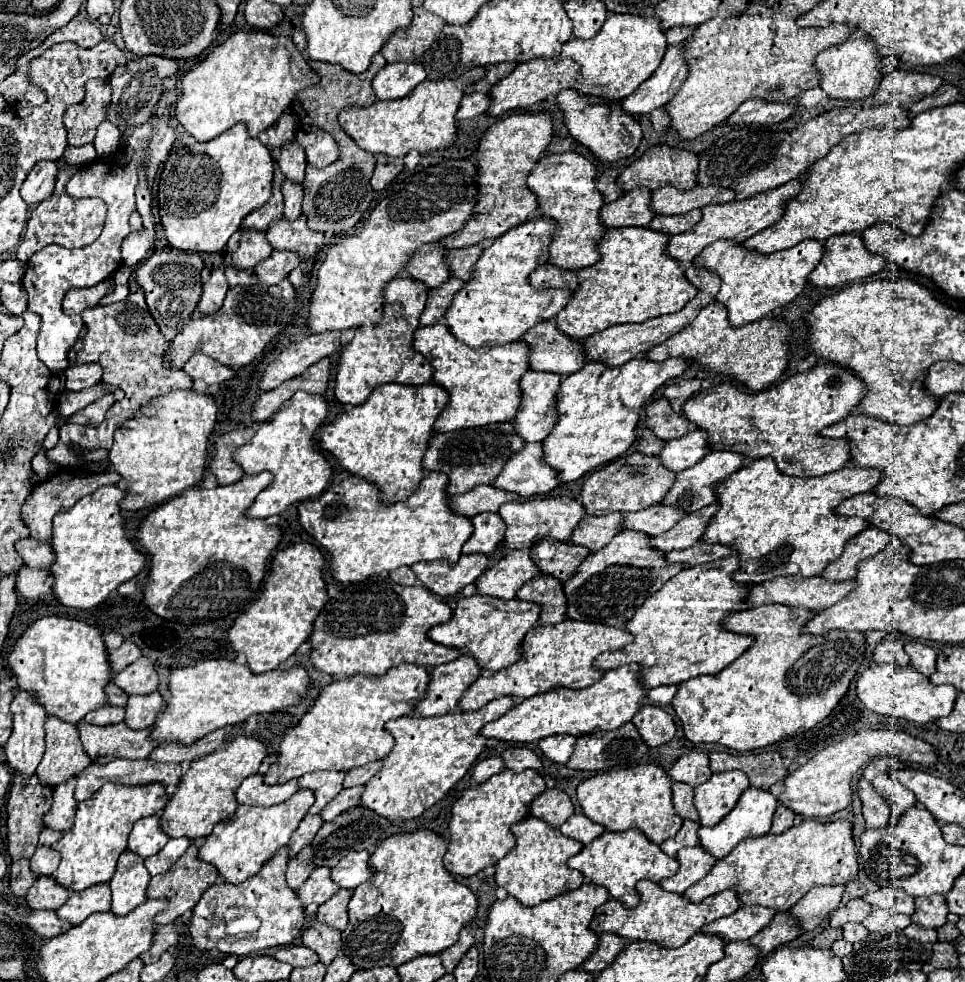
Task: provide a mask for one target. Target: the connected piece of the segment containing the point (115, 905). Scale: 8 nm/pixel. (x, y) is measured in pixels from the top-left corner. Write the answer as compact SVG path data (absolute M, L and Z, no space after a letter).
M124 851L118 859L114 877L110 879L112 889L112 911L116 915L126 915L134 907L146 901L150 873L144 867L144 859L136 857L132 851Z

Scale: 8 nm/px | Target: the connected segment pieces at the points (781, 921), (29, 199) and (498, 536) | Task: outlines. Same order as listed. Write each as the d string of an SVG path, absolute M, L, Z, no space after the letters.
M778 913L766 929L762 929L754 937L750 937L750 943L754 947L758 947L760 957L764 959L774 949L794 941L798 935L800 935L800 929L798 929L796 921L792 921L792 917L788 913Z
M38 161L22 185L22 199L28 205L36 205L48 199L54 191L56 175L58 175L58 167L54 161Z
M480 513L472 517L472 525L474 525L474 533L462 551L490 555L504 539L506 533L504 519L498 513Z

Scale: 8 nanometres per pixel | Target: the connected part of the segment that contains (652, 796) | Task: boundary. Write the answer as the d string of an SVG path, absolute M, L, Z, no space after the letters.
M636 765L628 769L610 769L578 785L578 801L586 817L604 825L608 831L626 831L638 827L654 843L664 843L680 831L682 819L672 807L672 781L660 765Z

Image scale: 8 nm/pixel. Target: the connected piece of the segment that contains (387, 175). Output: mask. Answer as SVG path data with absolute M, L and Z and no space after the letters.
M376 155L376 169L374 175L370 179L370 185L374 191L384 189L386 185L390 185L398 173L404 169L404 161L396 159L396 157L388 157L388 155Z

